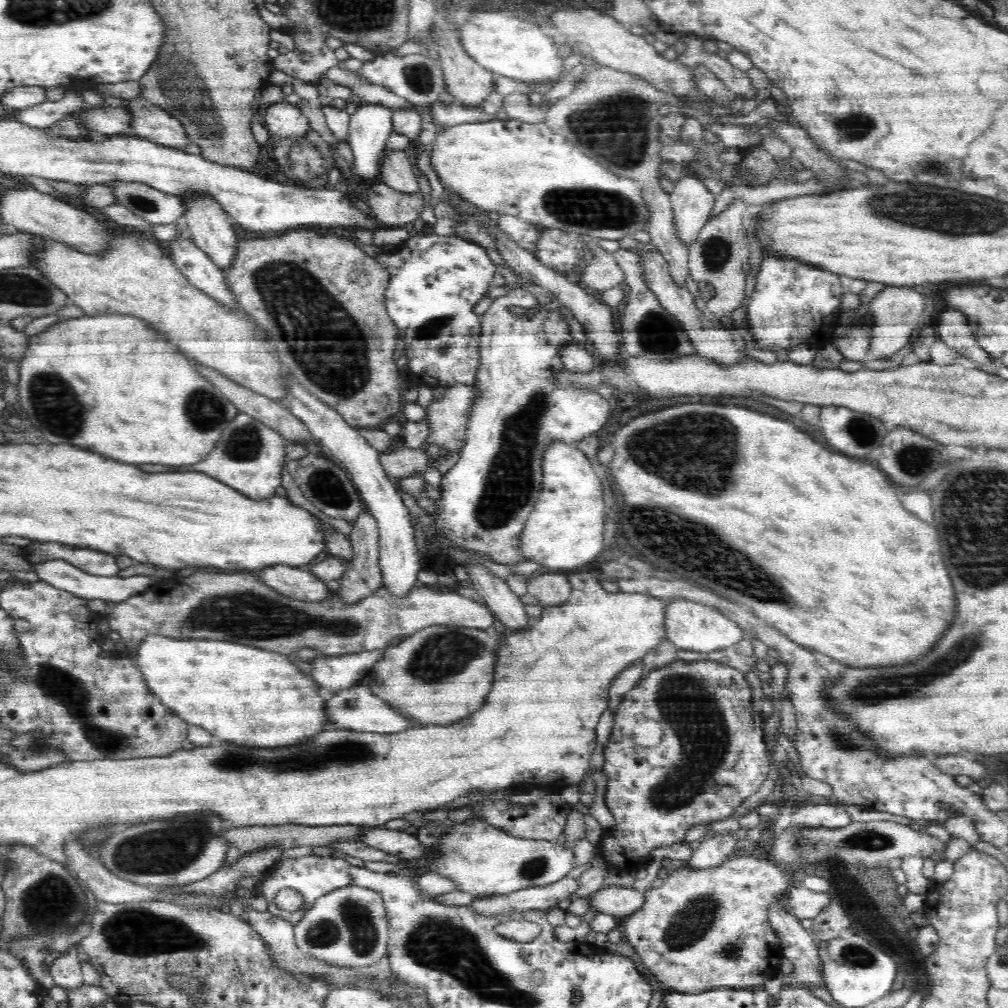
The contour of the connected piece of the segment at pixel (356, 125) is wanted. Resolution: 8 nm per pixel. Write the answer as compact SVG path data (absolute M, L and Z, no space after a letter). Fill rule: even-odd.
M363 103L350 116L348 143L354 154L351 170L361 180L379 179L379 157L393 130L392 109Z

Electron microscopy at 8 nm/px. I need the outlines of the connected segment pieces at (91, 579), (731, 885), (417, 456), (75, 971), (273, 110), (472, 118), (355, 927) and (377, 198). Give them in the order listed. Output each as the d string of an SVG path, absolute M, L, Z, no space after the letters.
M56 558L56 560L47 560L46 562L31 563L31 565L32 568L34 568L33 577L36 579L43 580L56 588L68 591L85 599L100 599L104 602L111 600L113 603L125 601L132 595L144 592L146 588L161 579L143 575L135 575L124 578L120 578L118 575L96 576L95 574L88 574L87 572L76 568L73 564L68 564L68 562L61 558Z
M751 852L747 856L742 856L742 858L733 855L732 858L723 861L720 865L715 865L714 868L690 869L686 865L678 869L671 868L669 876L662 886L648 889L645 893L646 902L644 902L644 906L624 918L621 927L622 935L634 947L636 954L640 954L640 958L642 958L641 962L644 962L650 968L650 972L656 976L657 980L664 982L671 990L674 988L674 991L678 990L678 992L686 994L696 994L720 987L743 989L762 986L766 980L782 975L783 951L781 941L778 939L779 934L777 930L774 930L771 918L769 917L770 910L773 908L770 902L772 900L780 900L780 896L784 892L788 892L788 890L794 890L794 886L796 886L796 882L792 882L790 876L786 876L782 870L778 870L772 862L766 862L766 859L757 858Z
M404 446L400 450L381 453L379 461L386 475L394 481L404 476L412 476L412 474L424 474L428 467L432 467L426 448L414 450Z
M74 950L65 954L55 955L49 963L49 971L56 985L68 991L84 985L81 962Z
M288 102L271 104L263 116L270 140L302 138L310 130L308 116L297 106Z
M436 100L434 104L430 104L430 113L432 113L432 121L434 121L436 126L442 125L445 127L495 119L495 116L490 116L483 110L480 112L476 110L475 107L460 104L452 104L452 106L448 104L448 106L446 106L445 104L440 104L439 100Z
M358 886L340 888L320 896L294 926L298 949L326 964L352 969L374 966L386 956L388 932L383 900L374 891Z
M384 182L370 188L368 206L372 210L372 217L390 228L416 222L425 208L420 192L401 192Z

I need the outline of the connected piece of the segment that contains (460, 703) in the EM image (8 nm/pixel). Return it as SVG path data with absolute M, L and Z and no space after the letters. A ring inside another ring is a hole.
M430 625L389 646L358 685L368 686L372 694L416 724L452 724L484 706L494 684L494 658L500 646L501 640L489 630Z

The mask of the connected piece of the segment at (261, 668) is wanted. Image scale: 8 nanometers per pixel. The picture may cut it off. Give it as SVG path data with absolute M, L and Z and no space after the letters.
M148 636L142 642L138 652L136 662L137 669L142 673L146 685L150 688L150 693L154 693L161 703L173 710L182 720L189 725L196 725L206 729L217 741L236 742L238 745L258 748L276 748L276 746L290 746L290 744L298 744L304 742L306 738L314 738L324 731L326 726L326 715L324 712L324 700L320 698L318 686L315 680L310 680L306 674L302 674L286 655L278 652L266 652L262 648L252 648L252 646L242 644L234 644L234 642L224 642L224 640L182 640L172 638L161 638L161 636Z

